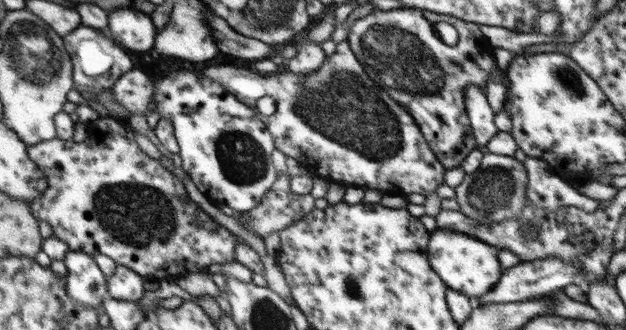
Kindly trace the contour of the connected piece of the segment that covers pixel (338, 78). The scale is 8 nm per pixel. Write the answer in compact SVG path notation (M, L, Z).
M347 41L340 42L340 44L336 46L335 52L326 58L326 60L322 63L322 66L319 66L318 70L310 72L310 74L294 74L292 71L274 75L271 73L260 74L259 72L255 72L250 69L236 68L232 64L222 64L218 61L215 61L215 66L207 67L204 70L202 69L200 74L202 74L202 76L206 76L206 78L210 78L210 80L214 80L214 82L218 82L218 84L220 84L226 92L230 92L232 96L238 98L240 102L244 102L246 106L250 106L252 110L256 110L256 102L258 102L262 96L272 96L276 104L276 111L273 115L266 116L259 113L258 110L256 110L256 114L258 115L258 118L264 122L266 128L270 131L270 134L272 134L275 148L280 150L280 152L283 152L286 156L291 156L296 159L300 166L312 170L314 173L319 174L325 179L329 179L331 182L337 182L338 184L343 184L345 186L361 187L365 190L380 190L386 195L402 196L407 196L412 194L412 192L428 196L428 194L436 191L436 188L438 188L440 184L445 183L444 165L436 158L436 155L432 152L430 146L428 146L428 143L423 137L422 132L420 132L420 128L418 128L418 124L416 124L414 118L410 118L410 114L408 114L406 110L402 110L402 106L398 104L398 101L392 100L388 92L384 92L384 90L378 88L378 84L374 84L374 82L372 82L370 76L366 74L366 70L362 68L362 64L358 62L358 58L354 56L353 50L350 48Z

